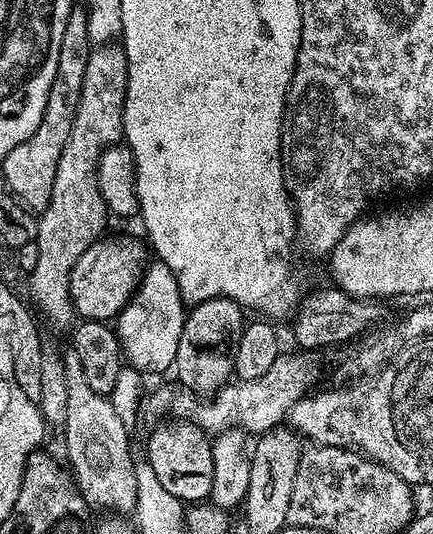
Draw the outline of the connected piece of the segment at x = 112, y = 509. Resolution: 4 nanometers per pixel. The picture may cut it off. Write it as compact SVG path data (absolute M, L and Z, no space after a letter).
M73 351L64 357L66 378L68 379L68 419L64 426L66 432L66 457L75 485L82 493L91 510L103 509L106 515L130 515L136 507L135 456L130 455L131 430L116 415L109 397L96 395L84 379L80 359Z

